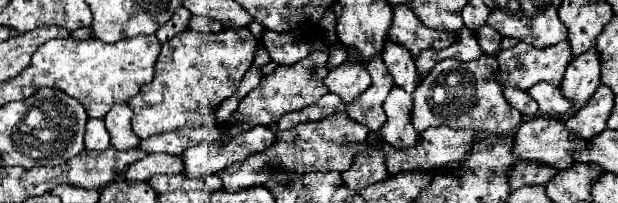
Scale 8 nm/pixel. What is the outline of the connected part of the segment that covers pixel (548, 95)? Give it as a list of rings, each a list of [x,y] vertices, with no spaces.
[[[540,82],[528,90],[528,94],[538,102],[540,112],[552,118],[558,118],[560,114],[566,114],[572,108],[570,98],[564,98],[562,90],[558,86],[552,86],[548,82]]]

